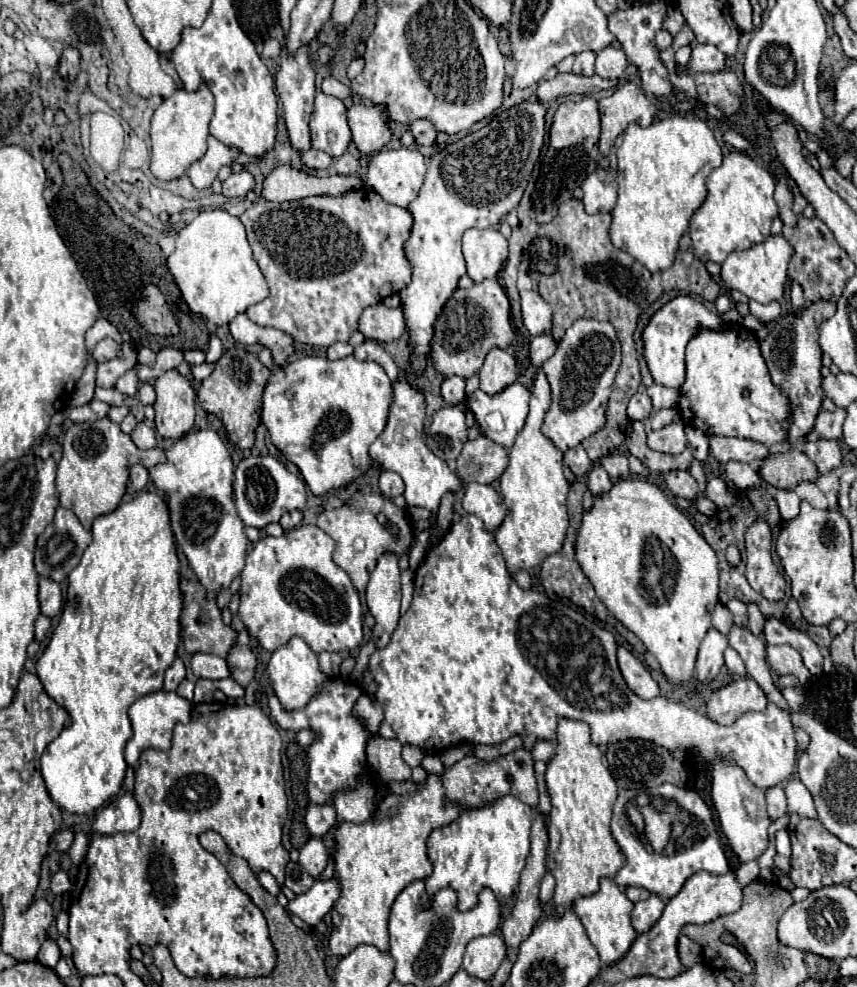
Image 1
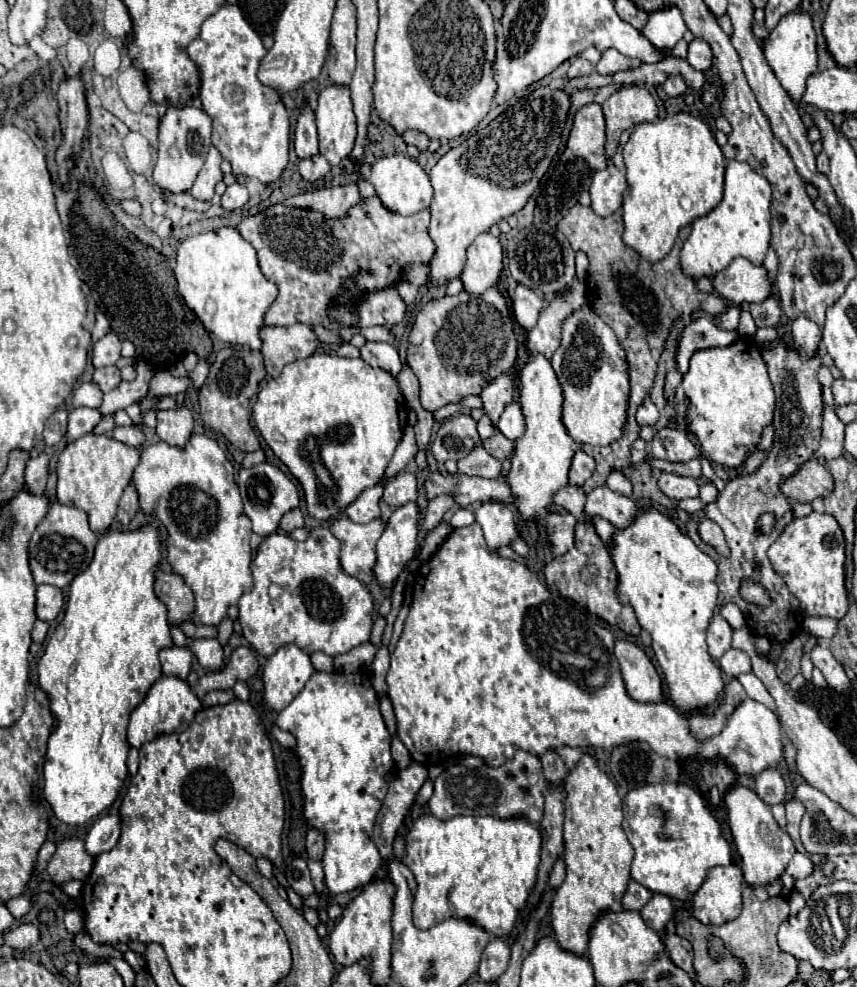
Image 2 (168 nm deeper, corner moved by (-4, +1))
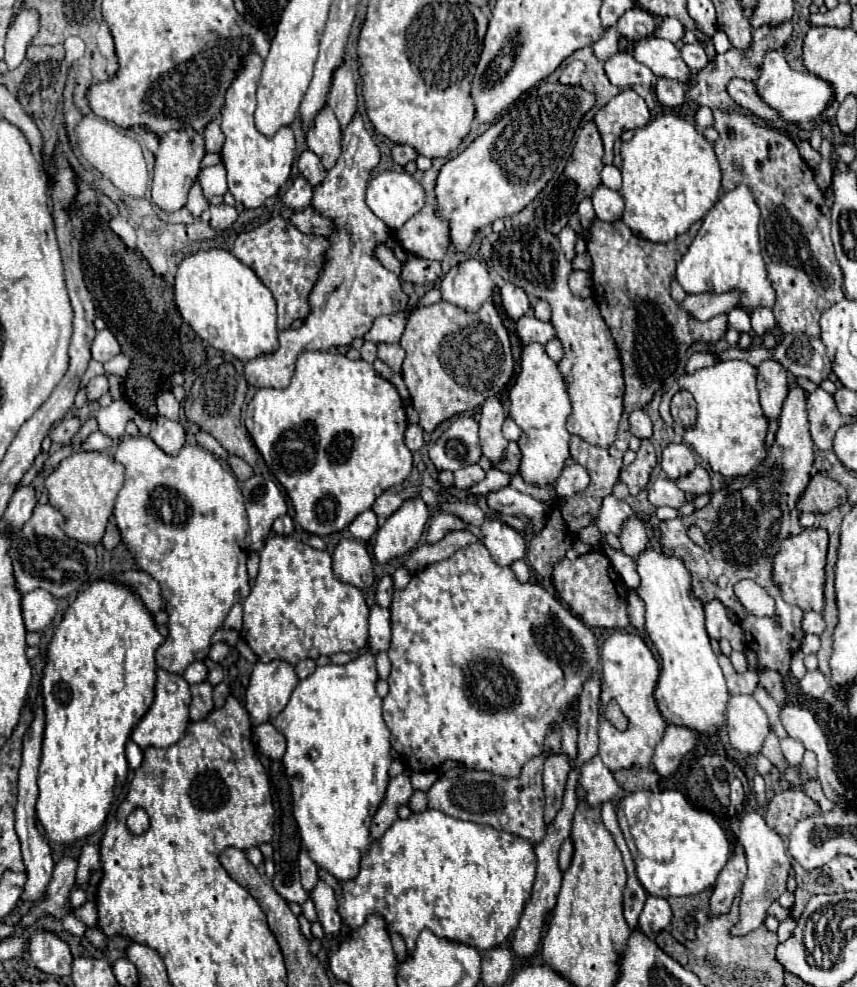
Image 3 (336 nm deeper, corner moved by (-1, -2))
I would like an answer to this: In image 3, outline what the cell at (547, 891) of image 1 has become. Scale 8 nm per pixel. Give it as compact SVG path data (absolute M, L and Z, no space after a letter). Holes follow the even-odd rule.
M566 838L566 840L562 842L560 856L558 856L558 864L560 864L560 870L562 870L562 872L566 872L566 870L568 870L570 860L572 860L572 852L574 852L574 848L572 848L572 840L570 840L570 838Z

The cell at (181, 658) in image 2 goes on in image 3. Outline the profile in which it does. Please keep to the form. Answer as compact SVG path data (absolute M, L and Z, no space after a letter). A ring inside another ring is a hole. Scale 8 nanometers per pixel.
M136 436L136 438L122 438L116 452L114 452L114 458L116 462L124 464L126 468L126 474L124 474L124 486L118 494L118 500L116 500L116 506L114 506L114 520L122 532L122 540L136 552L136 562L138 566L148 572L152 578L158 580L160 588L162 588L162 596L164 596L164 602L166 602L166 612L170 616L170 622L168 622L168 628L170 628L170 634L166 638L166 642L156 650L156 664L158 668L162 670L168 670L172 674L182 674L192 662L198 662L198 660L204 660L208 656L208 642L212 638L212 634L222 626L222 622L226 620L230 608L236 604L236 602L244 602L244 598L248 598L250 594L250 578L248 578L248 572L246 572L246 532L248 532L248 518L246 518L246 508L244 508L244 498L242 498L242 492L240 492L240 486L236 482L236 478L220 464L220 460L204 450L202 446L184 446L178 456L170 456L166 454L164 450L160 450L152 438L148 436Z

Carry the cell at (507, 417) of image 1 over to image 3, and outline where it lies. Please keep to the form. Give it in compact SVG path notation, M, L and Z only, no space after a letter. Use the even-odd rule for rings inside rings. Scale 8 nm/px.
M506 418L506 420L504 420L502 432L504 432L504 438L506 438L506 440L518 440L520 434L522 434L522 430L516 426L516 422L514 422L512 418Z

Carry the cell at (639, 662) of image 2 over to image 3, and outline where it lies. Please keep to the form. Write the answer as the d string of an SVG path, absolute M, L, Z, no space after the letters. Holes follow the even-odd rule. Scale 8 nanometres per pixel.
M614 632L606 638L606 642L602 644L602 702L600 702L600 756L602 762L612 770L620 770L620 768L630 768L630 766L648 766L654 754L656 744L660 742L666 722L656 706L654 700L654 688L658 682L658 662L652 656L650 648L644 644L644 640L636 634L630 632ZM616 698L616 702L620 704L622 712L626 714L626 718L630 720L630 728L626 732L618 732L616 728L606 728L608 722L602 716L602 710L606 706L608 700Z

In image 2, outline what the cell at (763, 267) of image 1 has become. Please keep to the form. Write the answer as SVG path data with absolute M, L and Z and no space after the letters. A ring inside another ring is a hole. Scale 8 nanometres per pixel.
M739 257L713 279L713 289L719 297L731 303L761 303L771 295L765 267L755 267Z

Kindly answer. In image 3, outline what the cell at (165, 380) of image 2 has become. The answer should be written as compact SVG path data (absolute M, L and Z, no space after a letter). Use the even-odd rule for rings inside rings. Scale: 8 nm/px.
M114 400L110 406L98 410L96 420L104 434L108 434L114 440L120 440L126 424L134 418L134 414L136 414L136 404L128 400Z

